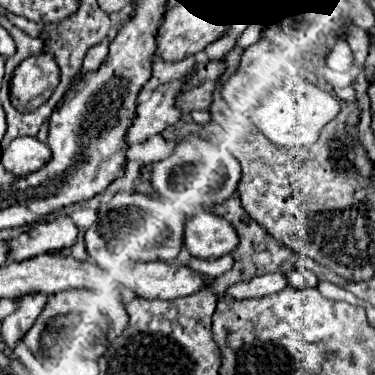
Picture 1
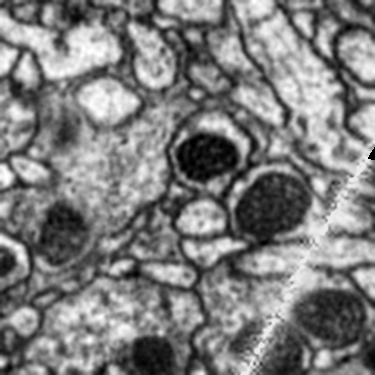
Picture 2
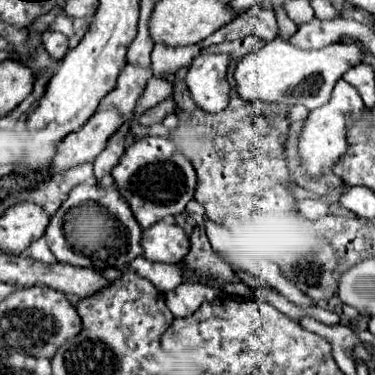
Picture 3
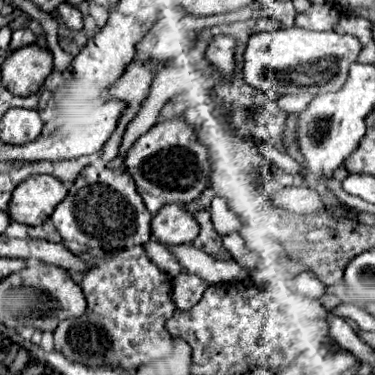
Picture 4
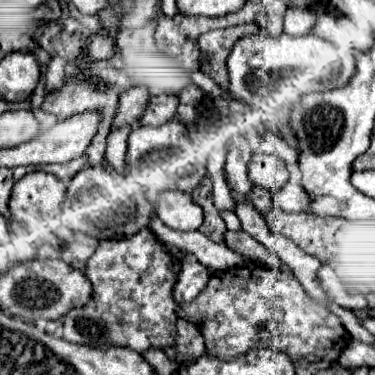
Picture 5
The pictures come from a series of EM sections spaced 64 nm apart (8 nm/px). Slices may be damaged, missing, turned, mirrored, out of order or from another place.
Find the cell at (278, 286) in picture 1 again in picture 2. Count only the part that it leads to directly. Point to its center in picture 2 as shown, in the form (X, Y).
(170, 274)

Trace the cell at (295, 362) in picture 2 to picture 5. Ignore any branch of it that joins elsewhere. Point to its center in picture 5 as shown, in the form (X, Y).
(133, 306)

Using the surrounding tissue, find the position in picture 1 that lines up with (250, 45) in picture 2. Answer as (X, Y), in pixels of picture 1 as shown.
(145, 72)

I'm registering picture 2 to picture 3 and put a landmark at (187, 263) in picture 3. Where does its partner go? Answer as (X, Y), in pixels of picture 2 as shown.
(181, 237)

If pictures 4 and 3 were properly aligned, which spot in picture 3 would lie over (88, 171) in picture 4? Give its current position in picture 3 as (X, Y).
(75, 189)

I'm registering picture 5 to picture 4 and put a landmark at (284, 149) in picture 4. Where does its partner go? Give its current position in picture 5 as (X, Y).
(291, 145)

